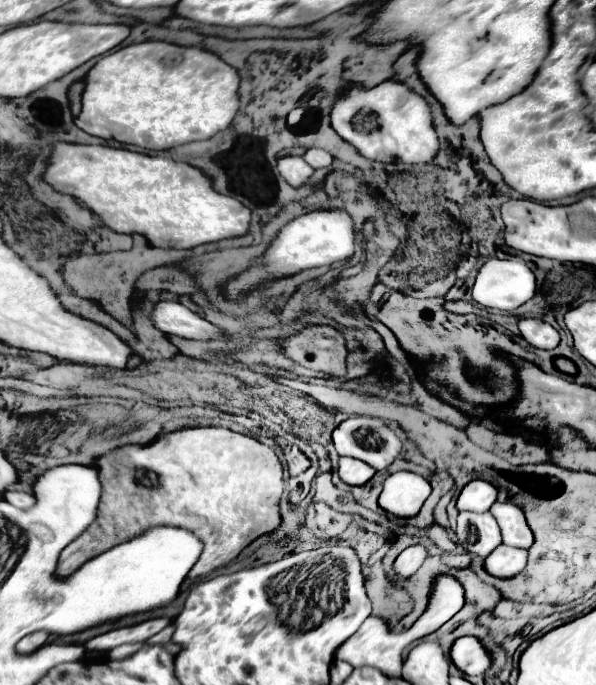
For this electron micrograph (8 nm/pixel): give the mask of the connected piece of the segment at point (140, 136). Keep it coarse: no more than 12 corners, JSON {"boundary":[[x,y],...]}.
{"boundary":[[136,43],[86,75],[76,127],[166,151],[224,131],[236,69]]}

